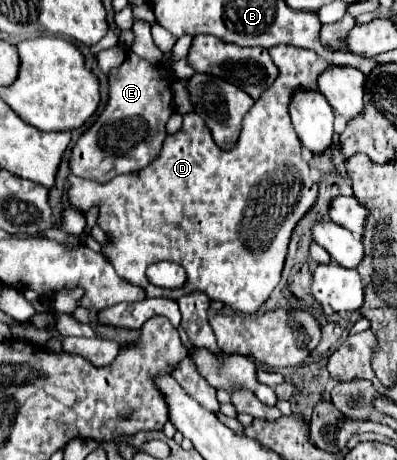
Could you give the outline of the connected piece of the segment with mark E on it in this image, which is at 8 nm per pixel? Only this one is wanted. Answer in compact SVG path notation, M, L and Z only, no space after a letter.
M127 50L125 62L109 72L109 102L95 124L79 138L71 152L71 172L79 178L109 182L123 172L137 172L159 156L167 136L165 124L175 112L171 82L155 64Z

